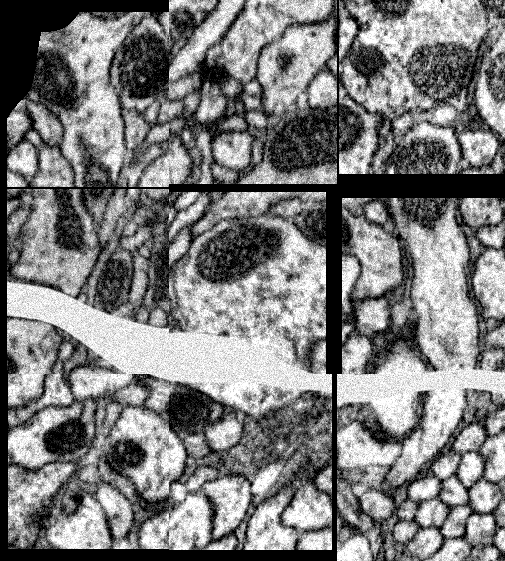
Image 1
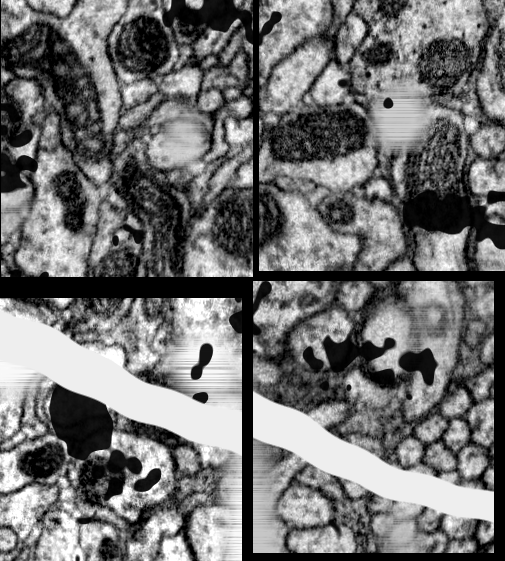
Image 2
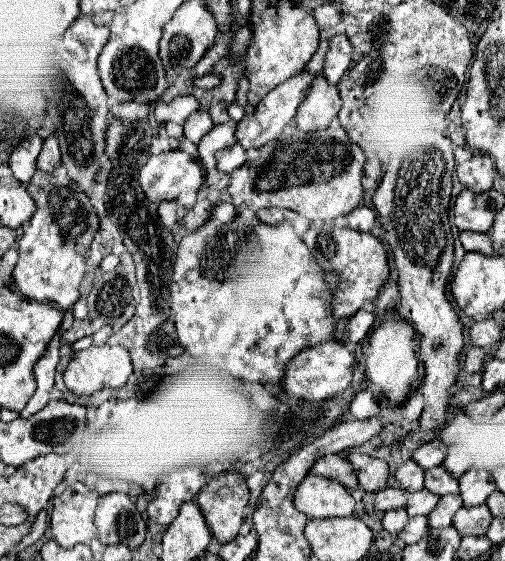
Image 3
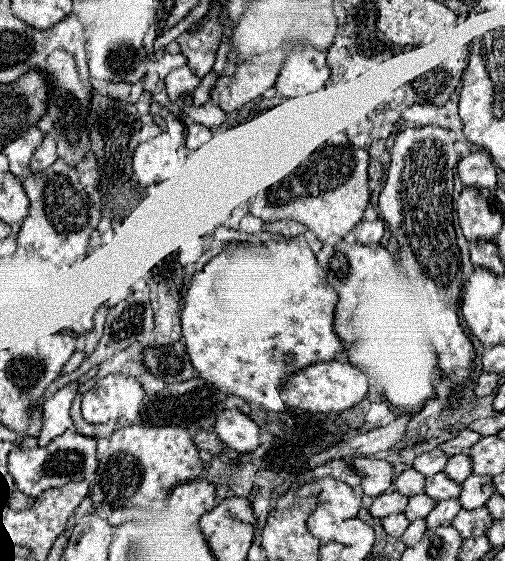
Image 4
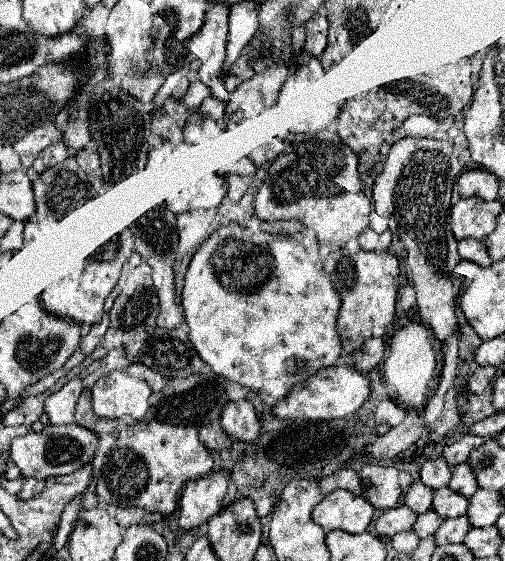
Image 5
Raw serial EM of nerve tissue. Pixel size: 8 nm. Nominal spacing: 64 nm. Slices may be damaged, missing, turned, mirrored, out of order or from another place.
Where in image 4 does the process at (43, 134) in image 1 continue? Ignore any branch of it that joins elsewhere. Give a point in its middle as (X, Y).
(48, 154)

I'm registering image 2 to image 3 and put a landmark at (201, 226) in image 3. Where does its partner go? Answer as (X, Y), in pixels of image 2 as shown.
(213, 190)

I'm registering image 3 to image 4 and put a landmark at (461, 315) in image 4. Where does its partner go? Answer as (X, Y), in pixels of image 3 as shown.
(444, 291)

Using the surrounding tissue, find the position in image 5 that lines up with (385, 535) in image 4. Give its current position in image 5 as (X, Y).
(399, 551)

